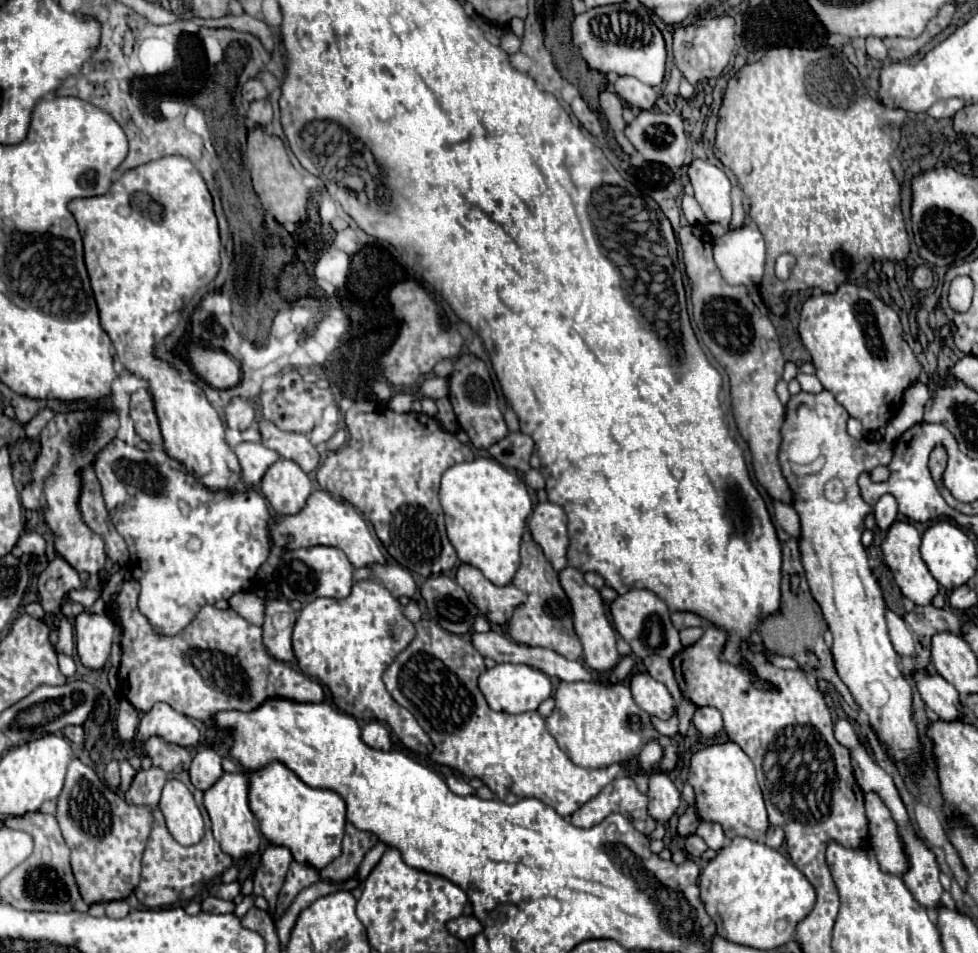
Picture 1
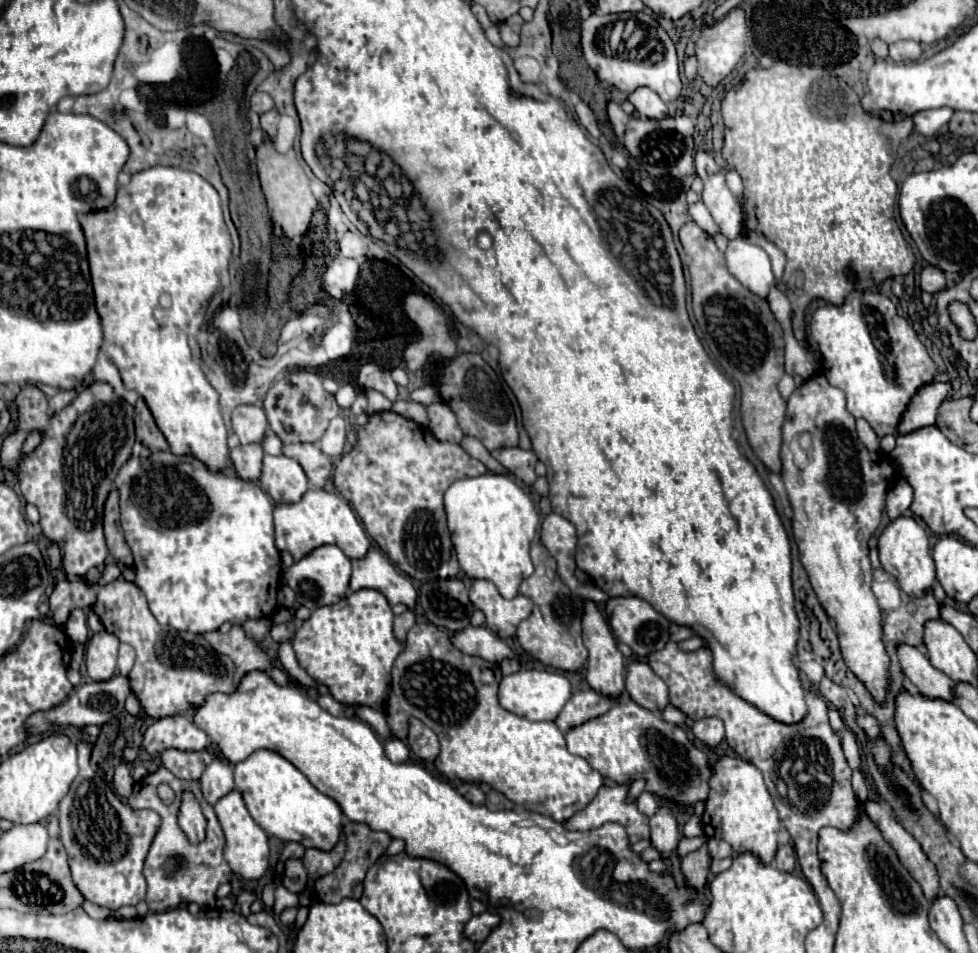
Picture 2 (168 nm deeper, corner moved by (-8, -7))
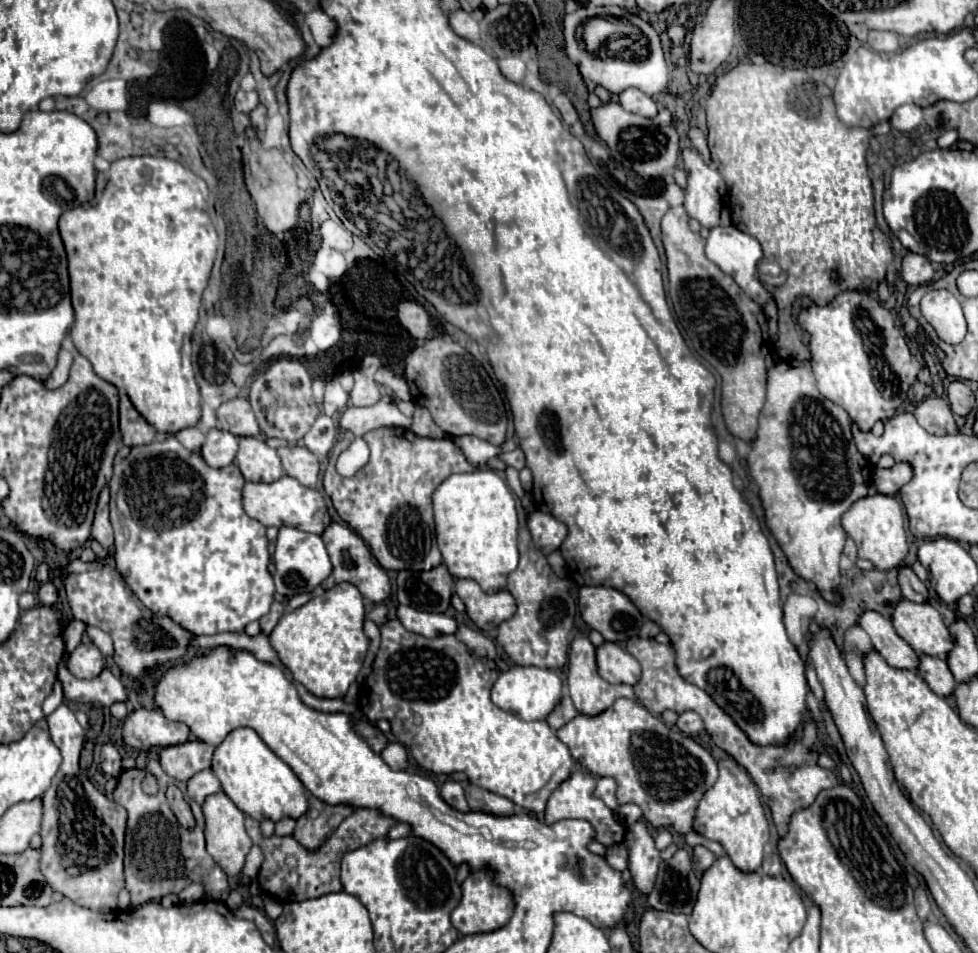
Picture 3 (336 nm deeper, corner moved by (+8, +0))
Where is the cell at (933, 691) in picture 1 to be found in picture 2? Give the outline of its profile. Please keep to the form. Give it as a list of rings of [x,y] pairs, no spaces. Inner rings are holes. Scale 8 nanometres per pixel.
[[[898,644],[896,652],[898,652],[898,660],[900,660],[904,674],[908,676],[912,684],[918,686],[922,694],[926,694],[928,698],[952,700],[954,680],[950,680],[944,672],[936,670],[920,648]]]

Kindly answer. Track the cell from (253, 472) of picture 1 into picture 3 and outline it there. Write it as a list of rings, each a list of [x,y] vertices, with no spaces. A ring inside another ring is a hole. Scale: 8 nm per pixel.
[[[212,429],[206,435],[206,443],[202,447],[202,457],[210,467],[228,467],[236,459],[238,453],[238,437],[232,433],[224,433],[220,429]]]

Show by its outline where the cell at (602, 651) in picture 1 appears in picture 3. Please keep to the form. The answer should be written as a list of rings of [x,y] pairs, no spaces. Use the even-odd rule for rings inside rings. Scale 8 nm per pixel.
[[[578,631],[572,645],[570,645],[570,663],[568,663],[568,689],[570,689],[570,697],[574,701],[574,707],[580,711],[580,713],[586,713],[586,715],[596,715],[604,709],[608,709],[614,699],[618,697],[628,697],[632,701],[636,701],[636,695],[634,695],[634,689],[632,687],[616,687],[616,685],[610,685],[608,681],[604,681],[600,675],[598,675],[598,665],[596,665],[596,647],[590,643],[590,639]]]

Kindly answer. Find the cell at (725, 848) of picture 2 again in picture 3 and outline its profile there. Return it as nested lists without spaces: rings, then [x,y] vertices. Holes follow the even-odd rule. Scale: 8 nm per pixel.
[[[696,845],[694,847],[694,865],[698,871],[706,871],[712,863],[714,863],[714,853],[708,851],[704,845]]]

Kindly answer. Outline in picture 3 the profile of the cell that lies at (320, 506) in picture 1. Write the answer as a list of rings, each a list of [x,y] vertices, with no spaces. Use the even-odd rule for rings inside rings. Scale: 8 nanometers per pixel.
[[[280,477],[274,483],[246,483],[244,485],[244,511],[254,517],[256,521],[260,521],[264,527],[296,527],[308,533],[316,533],[322,535],[324,529],[332,523],[332,517],[328,515],[328,507],[324,497],[312,489],[312,487],[304,487],[300,485],[294,477]]]

